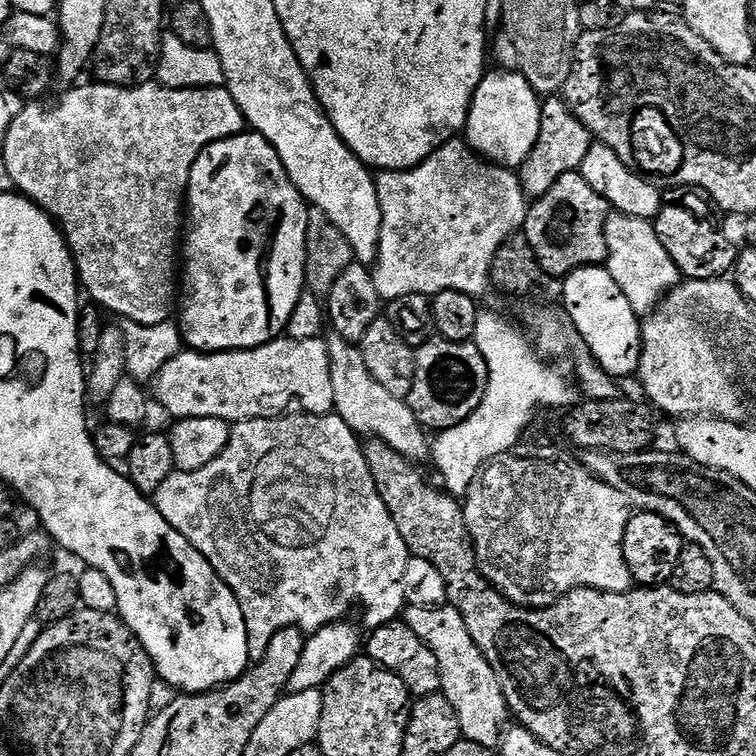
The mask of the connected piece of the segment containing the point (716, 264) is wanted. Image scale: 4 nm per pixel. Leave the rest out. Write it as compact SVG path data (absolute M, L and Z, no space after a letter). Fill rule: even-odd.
M670 188L663 193L660 212L655 225L666 254L678 266L681 277L689 280L719 280L736 267L737 253L720 225L721 217L708 195L700 188Z

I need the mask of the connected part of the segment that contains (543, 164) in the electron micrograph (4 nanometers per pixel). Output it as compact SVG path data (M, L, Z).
M553 94L540 105L540 129L538 130L538 142L534 142L534 150L530 150L530 158L518 170L520 185L524 195L529 201L537 200L562 174L570 174L582 166L582 158L593 144L594 138L590 130L570 110L567 100Z

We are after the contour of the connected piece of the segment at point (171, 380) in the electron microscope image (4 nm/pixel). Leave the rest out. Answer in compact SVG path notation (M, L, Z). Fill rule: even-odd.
M271 340L257 348L243 348L237 352L197 352L182 350L156 375L156 400L176 420L186 418L222 418L229 422L248 419L270 419L299 409L310 415L326 415L336 407L332 363L327 343L318 340Z

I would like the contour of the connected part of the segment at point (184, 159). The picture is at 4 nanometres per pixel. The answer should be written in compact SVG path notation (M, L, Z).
M149 82L138 84L134 88L119 88L113 84L91 83L70 89L53 108L47 108L47 103L44 102L25 103L18 118L10 122L10 130L6 130L6 146L2 149L6 158L6 174L12 179L13 189L19 195L33 200L60 225L64 241L72 251L79 283L87 295L88 292L92 295L89 296L91 303L99 306L105 313L113 312L116 316L124 316L125 321L133 320L142 326L166 324L173 319L174 305L178 300L178 249L182 244L182 213L186 208L186 193L192 167L198 154L202 154L206 146L224 140L227 136L239 136L245 131L246 121L238 102L234 102L224 86L168 88L157 82Z

